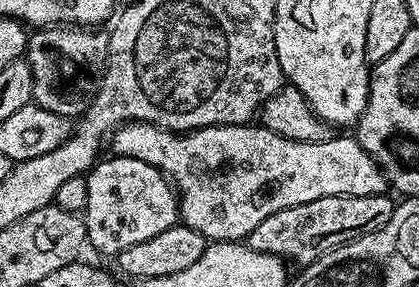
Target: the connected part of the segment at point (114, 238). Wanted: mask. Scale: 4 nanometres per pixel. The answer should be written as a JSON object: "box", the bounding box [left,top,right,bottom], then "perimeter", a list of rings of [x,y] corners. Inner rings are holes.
{"box":[84,156,179,255],"perimeter":[[[110,156],[110,161],[106,159],[98,160],[97,164],[89,170],[85,177],[87,183],[87,207],[84,211],[85,219],[85,235],[90,246],[94,245],[101,253],[113,253],[120,255],[127,247],[135,247],[135,243],[143,243],[143,239],[155,239],[155,235],[159,235],[159,231],[167,231],[172,225],[178,224],[179,210],[177,207],[177,195],[168,177],[164,177],[159,169],[151,167],[151,163],[143,163],[139,159],[131,159],[130,157]]]}

